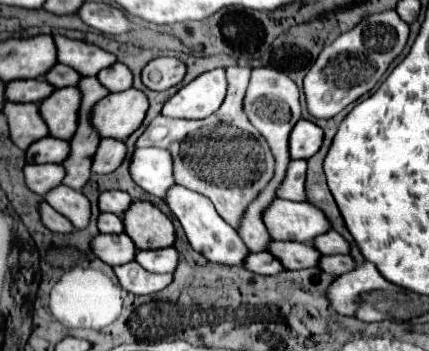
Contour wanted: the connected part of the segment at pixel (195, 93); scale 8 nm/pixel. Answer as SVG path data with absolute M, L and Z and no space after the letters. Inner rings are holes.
M223 69L201 73L189 85L185 85L173 97L169 97L161 113L165 117L179 117L179 119L205 119L207 115L219 109L225 91L227 81Z

